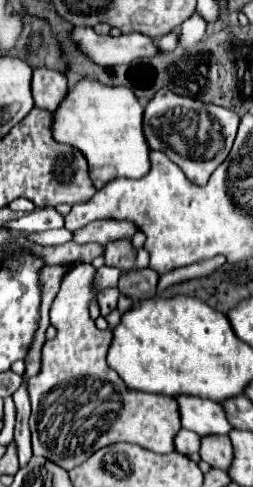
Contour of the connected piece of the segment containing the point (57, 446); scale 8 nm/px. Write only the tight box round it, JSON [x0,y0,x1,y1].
[27,264,181,470]

